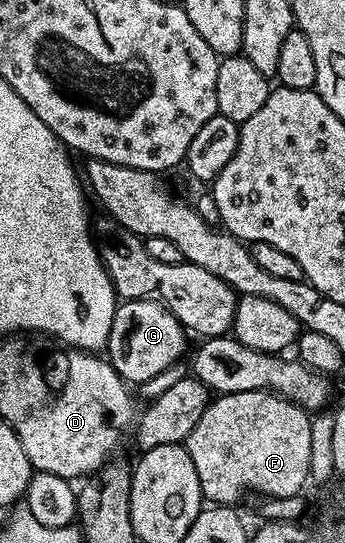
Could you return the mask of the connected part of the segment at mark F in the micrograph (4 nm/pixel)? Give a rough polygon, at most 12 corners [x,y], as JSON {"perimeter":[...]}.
{"perimeter":[[275,392],[218,395],[183,447],[202,497],[310,483],[311,416]]}

